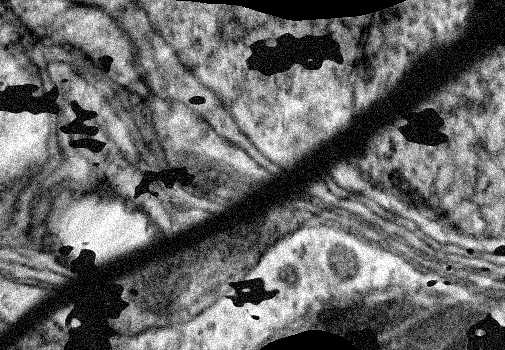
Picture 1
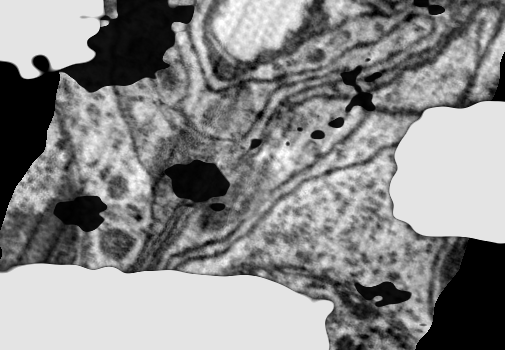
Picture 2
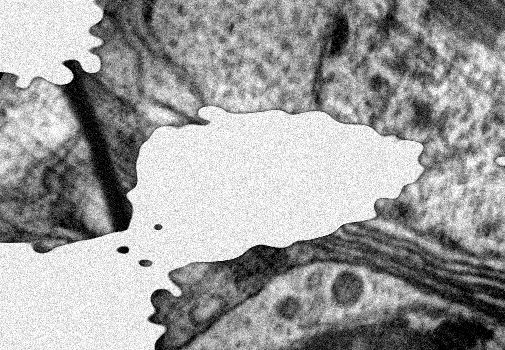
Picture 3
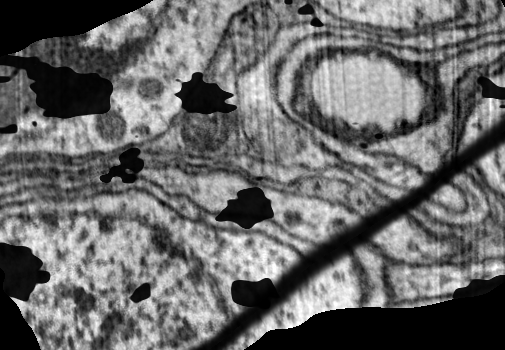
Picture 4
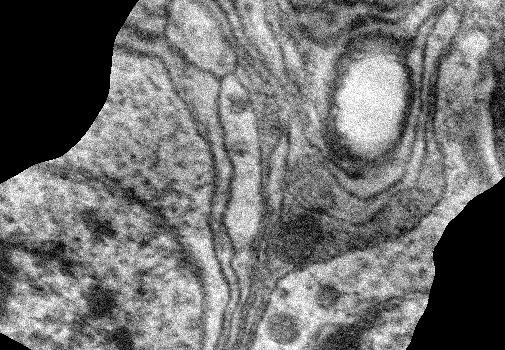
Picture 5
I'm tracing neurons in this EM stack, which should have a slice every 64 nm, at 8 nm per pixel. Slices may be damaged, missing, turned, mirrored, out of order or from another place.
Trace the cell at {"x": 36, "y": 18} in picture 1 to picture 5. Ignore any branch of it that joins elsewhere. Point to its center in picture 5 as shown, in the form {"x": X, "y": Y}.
{"x": 191, "y": 30}

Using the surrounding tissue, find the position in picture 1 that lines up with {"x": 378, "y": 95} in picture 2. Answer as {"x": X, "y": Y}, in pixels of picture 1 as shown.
{"x": 152, "y": 101}

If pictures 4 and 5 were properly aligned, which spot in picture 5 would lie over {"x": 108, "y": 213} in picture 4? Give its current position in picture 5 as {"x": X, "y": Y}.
{"x": 205, "y": 322}

